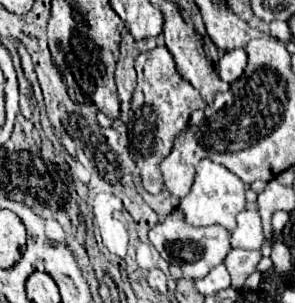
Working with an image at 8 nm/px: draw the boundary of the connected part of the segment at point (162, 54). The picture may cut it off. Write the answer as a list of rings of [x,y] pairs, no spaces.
[[[156,47],[152,51],[142,53],[136,59],[138,85],[132,95],[130,119],[128,119],[128,137],[130,137],[130,153],[134,163],[140,169],[142,185],[148,193],[160,193],[164,187],[160,163],[170,153],[176,135],[186,127],[192,111],[204,109],[206,103],[200,93],[178,75],[176,63],[166,47]]]

